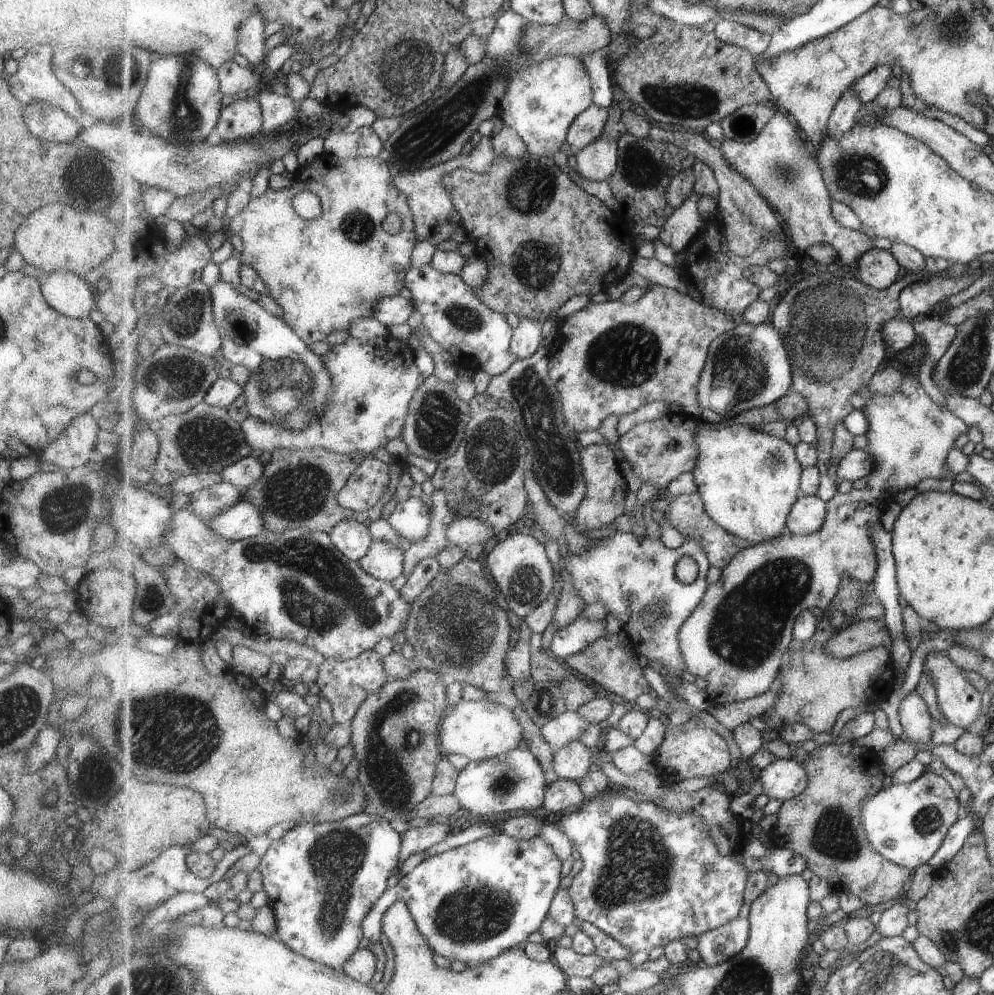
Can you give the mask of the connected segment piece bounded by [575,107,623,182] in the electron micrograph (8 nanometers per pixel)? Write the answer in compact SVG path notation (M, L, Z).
M618 107L610 110L605 135L575 155L577 172L589 181L608 182L617 171L620 160L618 139L623 131L622 112Z

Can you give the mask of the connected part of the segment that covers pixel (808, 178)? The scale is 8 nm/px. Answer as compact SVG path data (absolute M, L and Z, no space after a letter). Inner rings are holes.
M777 108L774 118L759 137L751 143L726 139L720 144L725 159L763 194L771 208L789 228L789 240L798 250L807 251L824 243L839 250L840 264L853 268L867 252L877 249L875 240L859 230L843 227L832 214L832 197L820 168L818 158L809 154L807 144L799 136L796 122Z

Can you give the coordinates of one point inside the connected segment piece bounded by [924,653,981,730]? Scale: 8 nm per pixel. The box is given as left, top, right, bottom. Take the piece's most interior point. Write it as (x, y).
(960, 701)

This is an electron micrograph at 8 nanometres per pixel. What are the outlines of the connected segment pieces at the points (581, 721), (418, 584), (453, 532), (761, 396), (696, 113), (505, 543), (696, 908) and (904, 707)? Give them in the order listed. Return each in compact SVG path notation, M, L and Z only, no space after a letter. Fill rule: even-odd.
M566 711L541 727L540 730L545 741L557 750L580 741L581 734L590 723L578 711Z
M425 558L417 563L413 572L407 577L406 582L401 587L401 599L405 602L413 603L431 584L441 571L441 566L435 558Z
M470 516L452 520L447 525L445 534L447 540L453 545L458 545L459 548L463 544L467 547L471 544L485 545L491 538L497 539L494 531L484 521L479 521Z
M744 322L711 344L706 368L698 383L698 402L703 409L733 418L778 402L788 394L793 382L793 361L783 334L772 322L759 325Z
M664 17L651 37L637 41L636 49L618 58L615 81L631 101L642 107L655 122L703 133L707 126L720 124L744 105L773 104L771 92L758 72L754 58L749 50L723 43L714 32L703 32L699 27L677 23Z
M511 534L500 538L499 543L487 556L487 567L499 588L503 590L504 598L508 601L513 613L527 617L549 598L555 589L555 568L547 556L545 546L527 534Z
M615 790L587 799L582 808L567 814L566 812L558 817L551 818L557 826L574 844L581 857L579 868L573 874L573 882L569 888L571 899L575 906L576 919L578 922L586 921L595 925L603 933L617 940L632 953L645 950L651 952L653 948L667 947L670 943L680 941L687 936L699 936L712 929L731 923L731 920L740 916L745 904L746 887L749 882L749 871L736 855L723 857L718 846L715 845L713 837L710 836L710 826L702 817L694 816L694 813L673 813L665 808L659 807L653 801L639 802L635 798L627 798L627 794Z
M916 690L903 698L899 708L899 718L904 730L903 736L915 743L931 743L933 724L927 702Z

